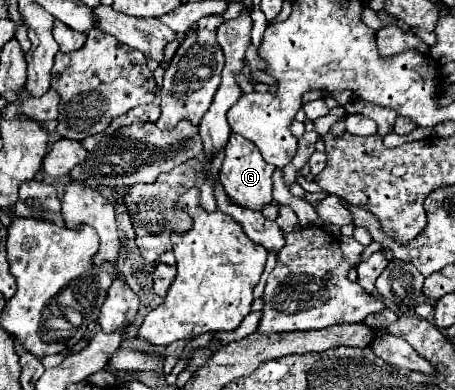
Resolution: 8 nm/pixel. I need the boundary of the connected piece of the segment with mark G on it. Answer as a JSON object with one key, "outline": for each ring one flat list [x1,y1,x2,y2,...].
{"outline":[[231,134,227,148,225,148,225,160,223,160,223,168,219,174,221,186,227,194,227,198,231,200,231,204,243,206,243,208,251,208,251,210,263,210,267,204,271,204,273,196,273,188,271,188,271,174,273,174,273,166,267,164,261,156,261,152,257,152,257,146,251,144,249,140,245,140,239,134]]}

